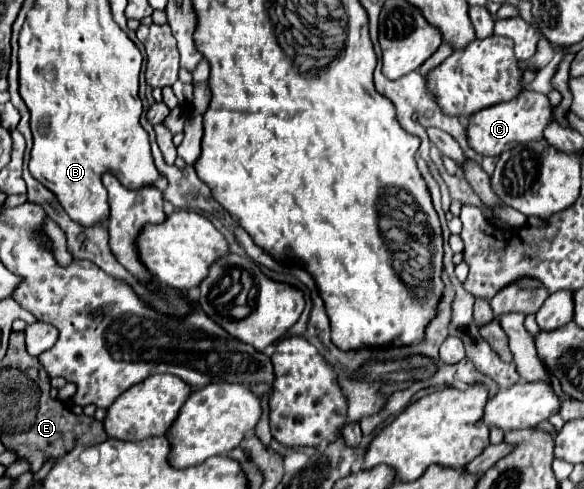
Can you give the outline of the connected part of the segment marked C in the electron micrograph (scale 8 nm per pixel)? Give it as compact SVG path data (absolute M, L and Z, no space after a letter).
M523 90L517 98L509 102L499 102L491 108L483 108L473 116L469 116L469 128L467 128L469 146L481 156L501 156L505 150L511 150L521 142L543 140L543 132L545 126L549 126L549 120L553 122L553 106L547 100L547 96Z

